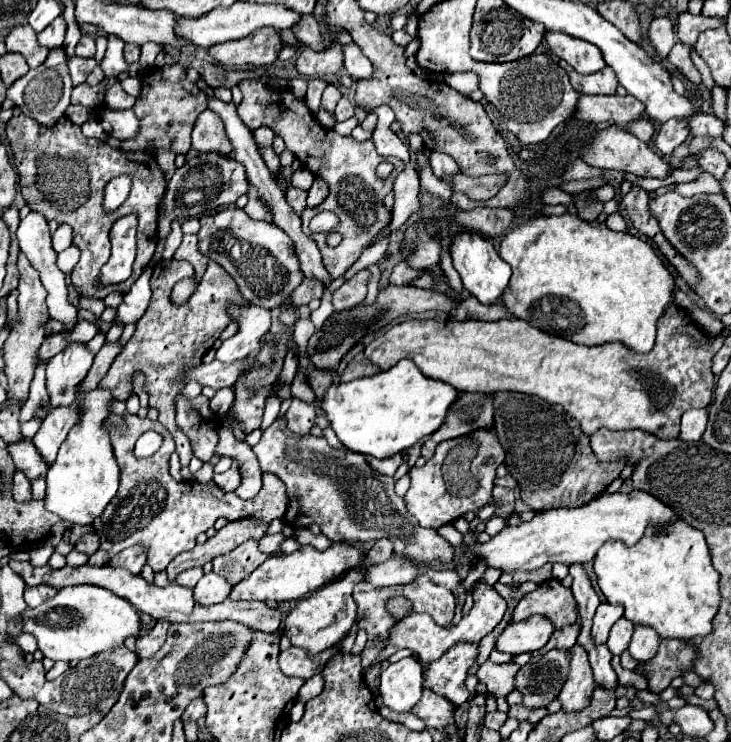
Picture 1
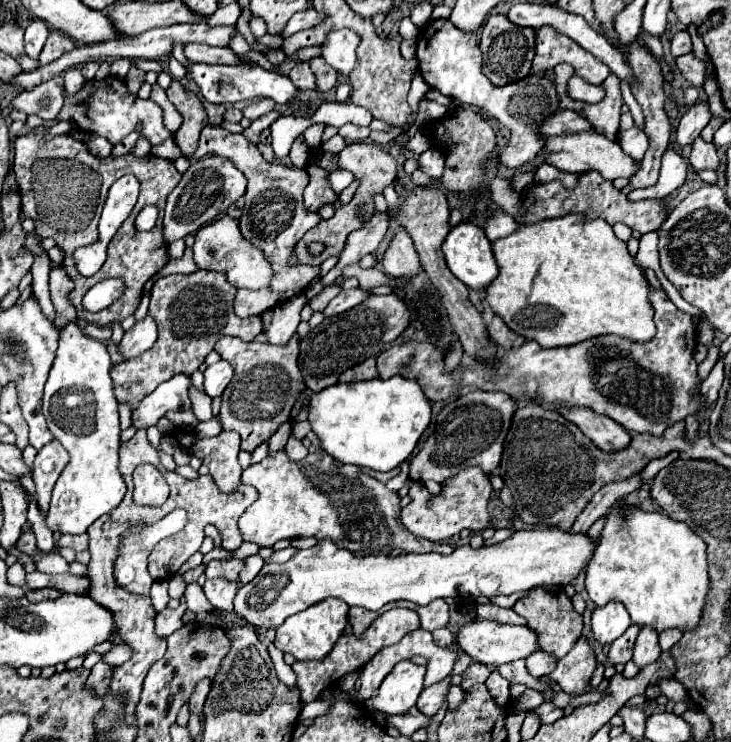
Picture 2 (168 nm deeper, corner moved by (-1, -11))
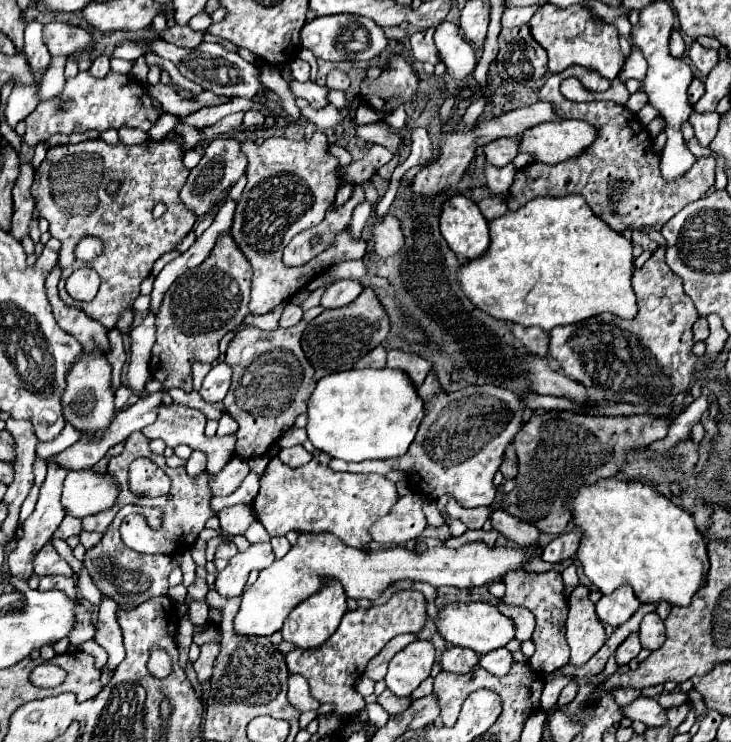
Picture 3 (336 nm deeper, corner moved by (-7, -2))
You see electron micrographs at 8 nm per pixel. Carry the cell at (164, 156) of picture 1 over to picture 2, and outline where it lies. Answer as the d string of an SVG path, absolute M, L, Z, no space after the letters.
M105 77L105 79L93 79L85 83L77 93L69 95L63 89L65 103L57 115L57 121L73 121L81 131L95 133L99 137L105 137L111 145L119 143L125 135L135 131L135 125L141 125L141 137L151 141L151 145L159 145L167 137L173 137L165 127L163 127L163 115L159 113L159 105L155 105L151 99L143 101L137 95L131 95L127 91L127 85L123 79L117 77Z

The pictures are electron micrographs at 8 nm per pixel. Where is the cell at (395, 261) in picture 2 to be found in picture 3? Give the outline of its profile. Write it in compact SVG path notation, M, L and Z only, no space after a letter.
M385 216L377 220L371 234L373 234L373 250L381 258L395 256L405 246L405 234L401 230L401 222L395 216Z

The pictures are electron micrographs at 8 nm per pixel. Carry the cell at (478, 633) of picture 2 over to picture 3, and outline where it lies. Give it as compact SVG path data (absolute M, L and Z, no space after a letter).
M455 602L455 604L447 604L439 612L437 630L453 646L469 648L469 650L475 650L479 656L483 656L487 652L507 646L507 642L511 642L515 638L517 628L515 628L515 622L511 618L507 618L505 614L501 614L497 610L497 606L493 606L493 604L485 604L485 602L459 604L459 602Z

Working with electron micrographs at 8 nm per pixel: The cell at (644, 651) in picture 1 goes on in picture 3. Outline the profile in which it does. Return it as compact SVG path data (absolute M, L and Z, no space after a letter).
M651 612L643 618L641 628L639 628L639 636L641 636L641 646L647 650L657 650L659 646L663 646L665 642L665 626L663 620L659 618L657 612Z

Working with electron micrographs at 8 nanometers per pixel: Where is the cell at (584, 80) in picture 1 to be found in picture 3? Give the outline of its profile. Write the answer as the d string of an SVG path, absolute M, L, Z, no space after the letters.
M581 66L568 67L559 74L547 78L547 82L539 90L539 100L555 102L555 108L563 118L579 118L585 122L595 124L599 130L599 138L595 140L595 146L587 148L579 158L567 160L555 166L547 166L543 162L535 162L531 166L525 166L517 172L513 186L509 192L501 194L509 206L509 210L519 210L529 200L537 196L567 196L567 194L581 194L591 210L613 230L623 232L627 226L633 226L641 230L641 226L653 226L655 230L661 230L661 226L673 218L683 206L687 206L693 200L699 200L715 182L715 158L697 158L697 164L683 174L683 178L677 178L675 182L667 184L663 182L659 174L659 154L653 152L653 140L647 134L647 128L633 118L633 114L615 102L571 102L563 98L559 92L561 80L569 77L582 79L598 79L601 77L596 71L587 70Z

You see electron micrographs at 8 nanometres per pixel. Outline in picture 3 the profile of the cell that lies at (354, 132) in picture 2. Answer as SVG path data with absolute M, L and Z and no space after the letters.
M383 120L373 122L373 124L361 124L361 126L355 126L355 132L357 132L357 136L359 136L363 142L383 144L383 146L387 146L393 154L399 152L401 136L393 134L393 132L389 130L389 126L383 124Z

